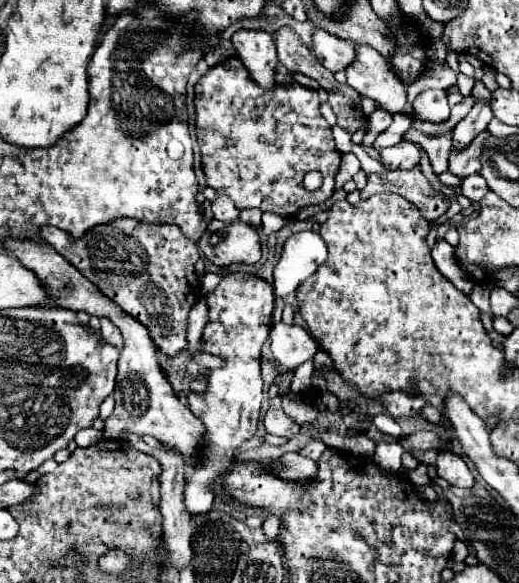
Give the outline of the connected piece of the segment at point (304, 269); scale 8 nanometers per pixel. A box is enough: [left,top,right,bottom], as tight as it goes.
[274,232,328,296]

